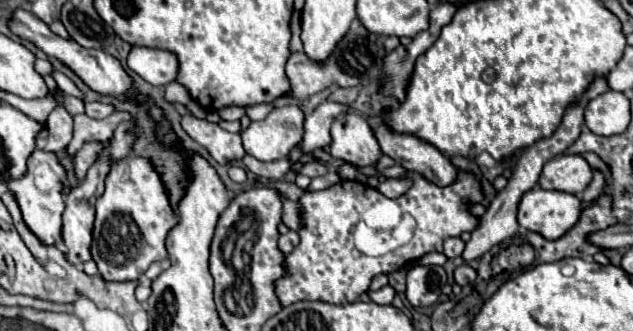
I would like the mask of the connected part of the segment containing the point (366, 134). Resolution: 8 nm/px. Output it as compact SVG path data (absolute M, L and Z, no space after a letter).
M347 111L333 121L331 137L331 155L355 167L375 167L383 155L375 131L365 117L355 111Z

